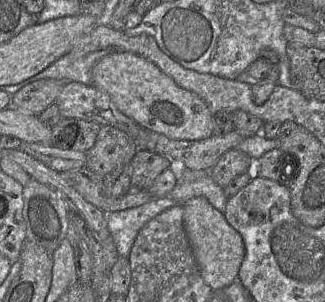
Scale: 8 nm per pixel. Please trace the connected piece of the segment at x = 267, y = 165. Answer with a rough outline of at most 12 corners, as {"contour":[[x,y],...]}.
{"contour":[[280,148],[259,161],[259,175],[289,186],[298,164]]}

